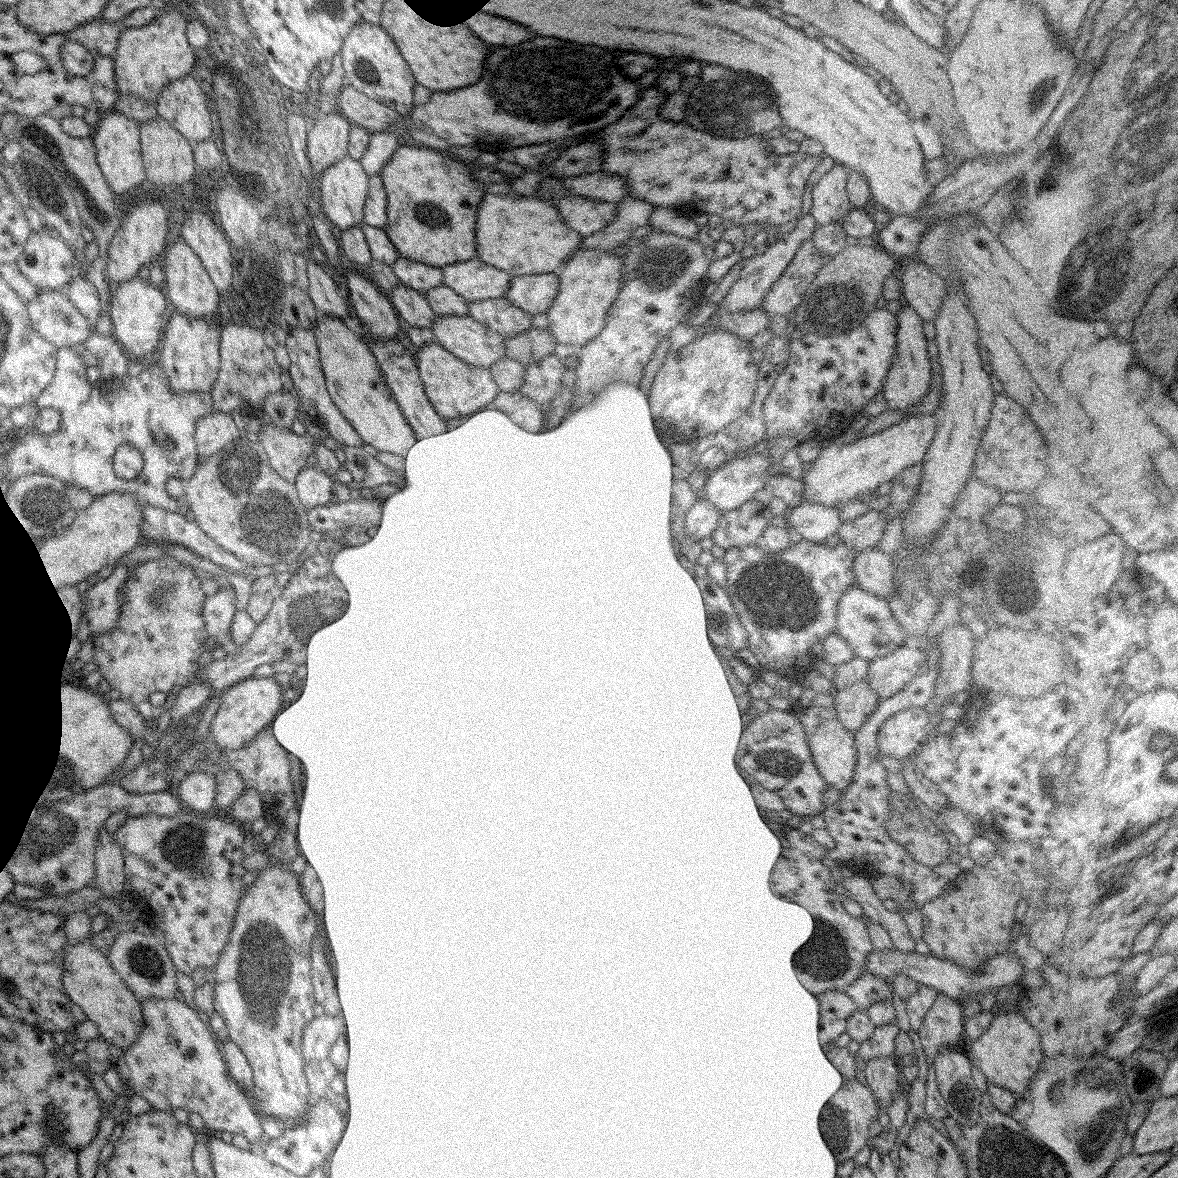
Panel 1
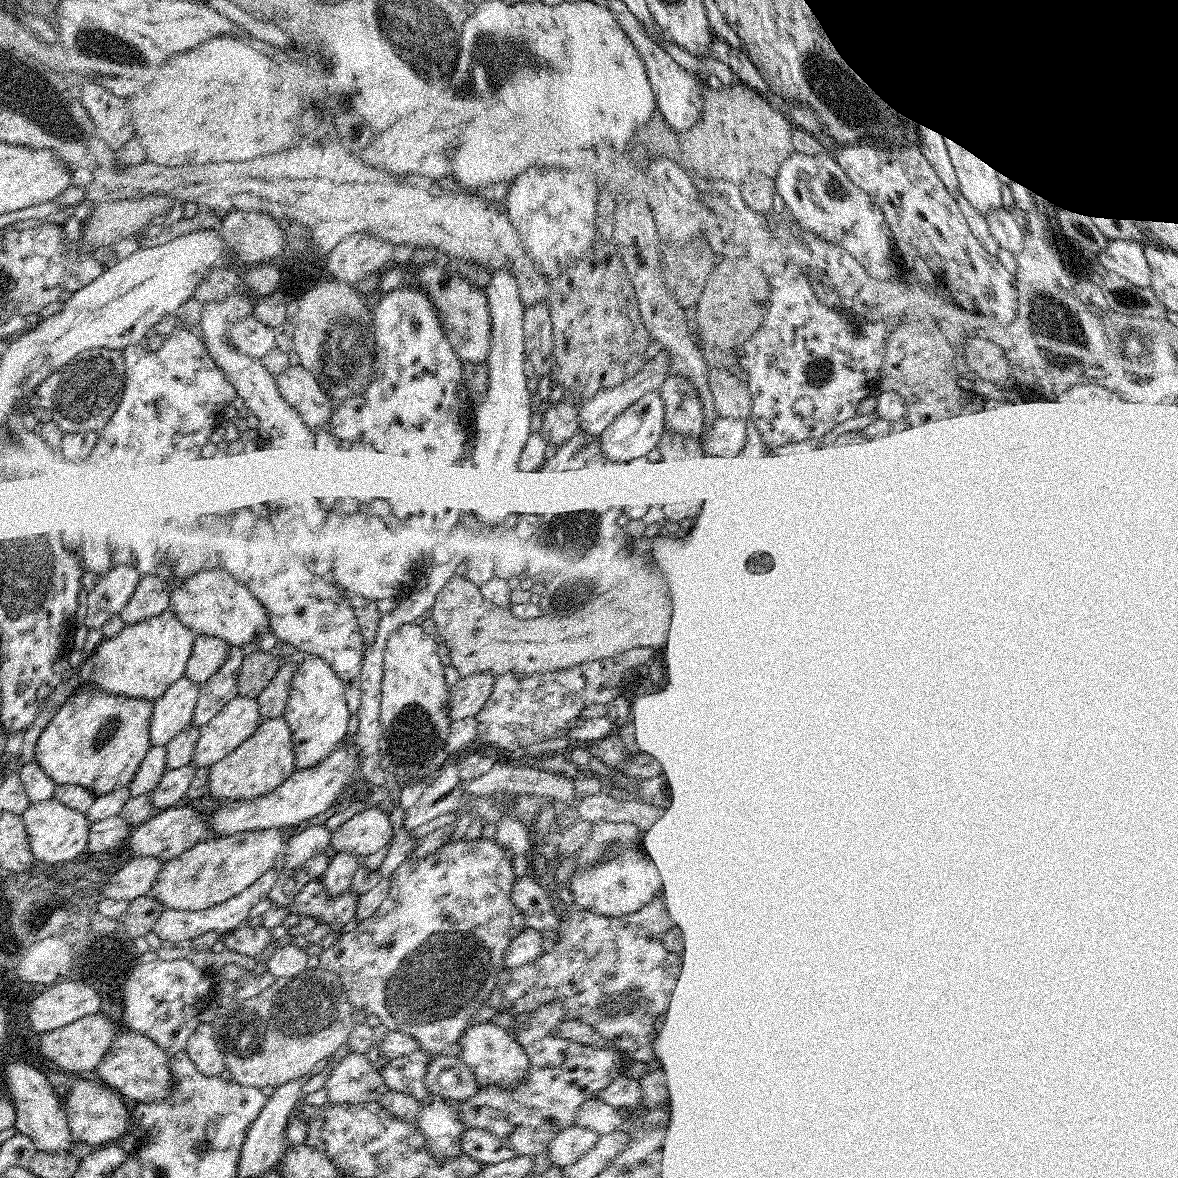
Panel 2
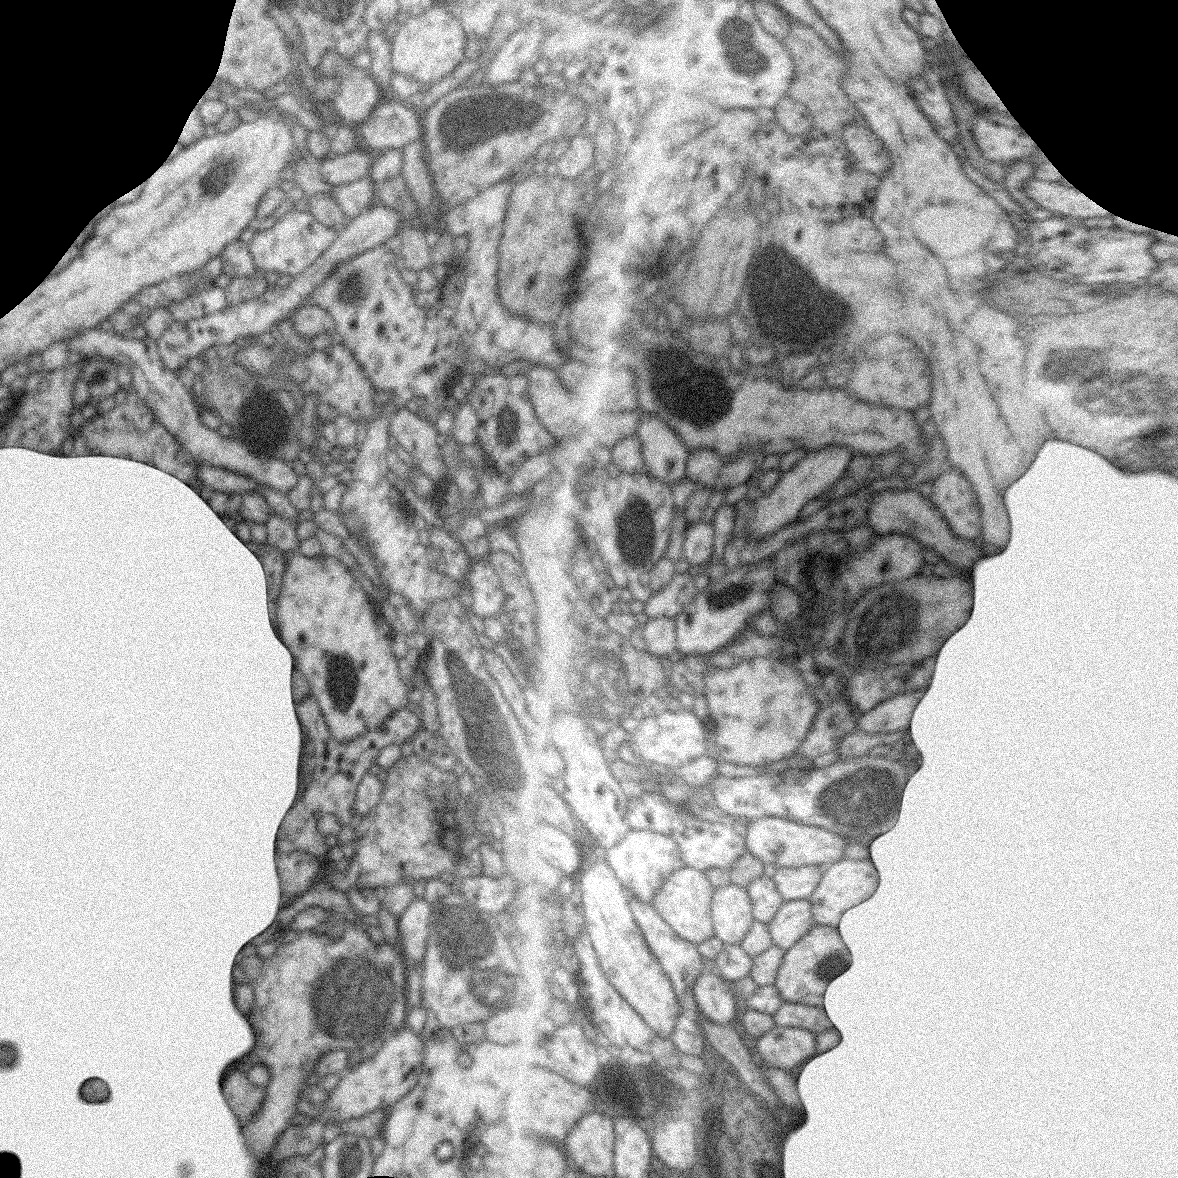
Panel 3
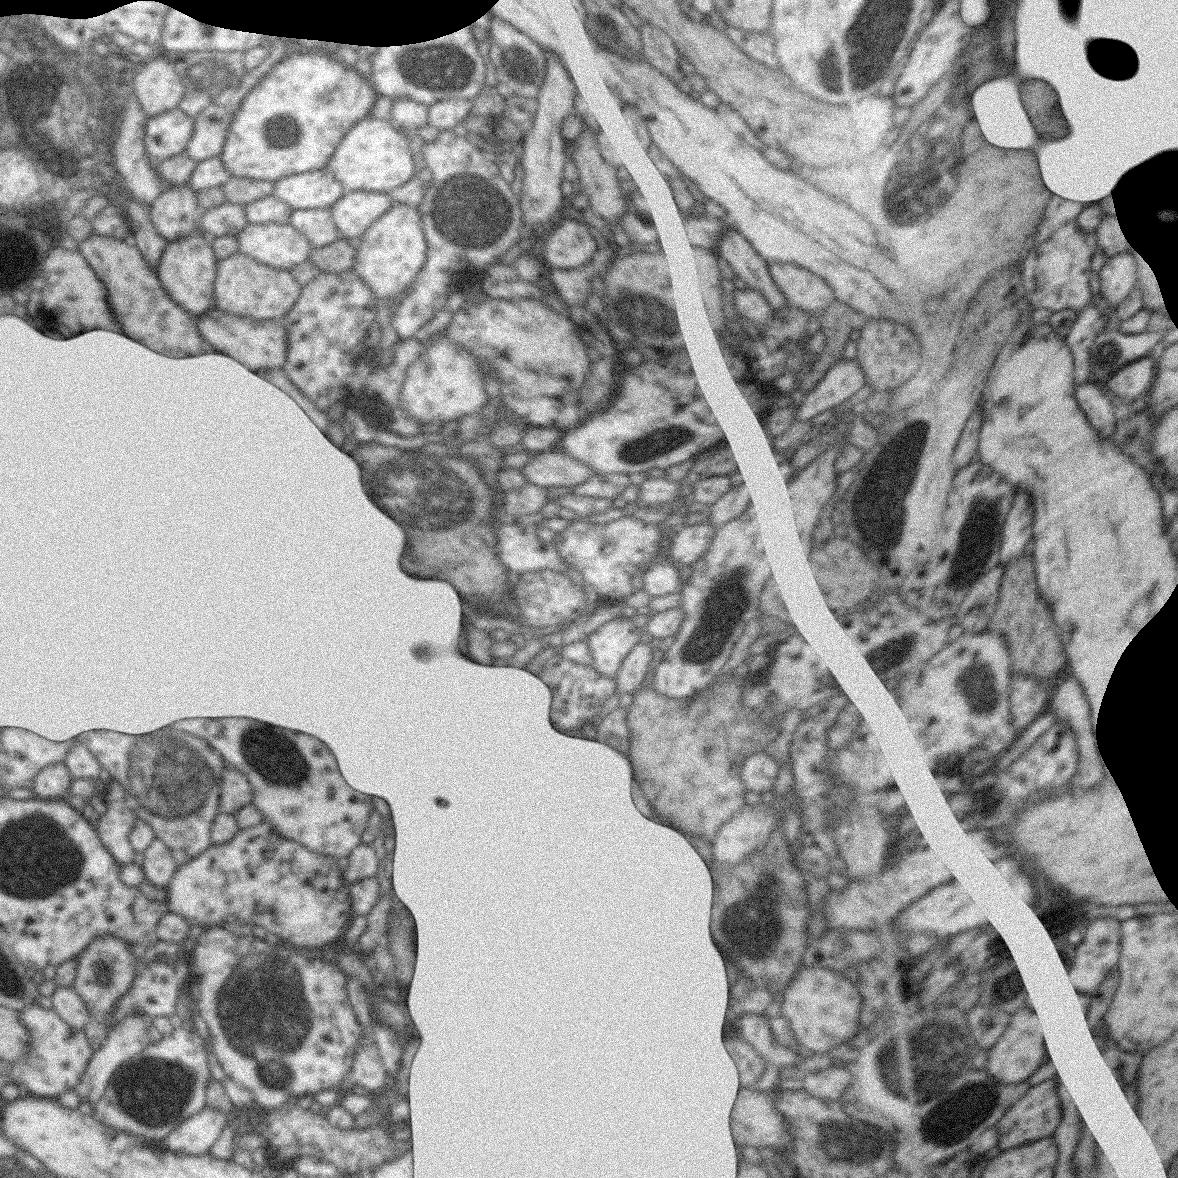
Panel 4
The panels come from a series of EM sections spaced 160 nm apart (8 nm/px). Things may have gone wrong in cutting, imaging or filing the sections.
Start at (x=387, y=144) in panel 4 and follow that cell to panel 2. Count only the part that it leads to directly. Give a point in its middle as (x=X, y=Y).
(x=148, y=660)

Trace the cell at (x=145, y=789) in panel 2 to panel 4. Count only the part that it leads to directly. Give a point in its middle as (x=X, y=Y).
(x=244, y=191)

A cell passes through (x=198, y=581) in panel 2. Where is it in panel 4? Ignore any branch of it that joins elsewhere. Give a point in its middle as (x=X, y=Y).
(x=392, y=254)

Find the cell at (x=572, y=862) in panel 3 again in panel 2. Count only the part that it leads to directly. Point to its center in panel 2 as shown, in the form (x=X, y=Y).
(x=366, y=832)

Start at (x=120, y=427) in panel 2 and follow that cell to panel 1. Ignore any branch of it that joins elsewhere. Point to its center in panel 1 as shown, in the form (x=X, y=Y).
(x=738, y=177)

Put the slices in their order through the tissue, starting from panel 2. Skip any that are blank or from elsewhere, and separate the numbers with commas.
2, 1, 3, 4

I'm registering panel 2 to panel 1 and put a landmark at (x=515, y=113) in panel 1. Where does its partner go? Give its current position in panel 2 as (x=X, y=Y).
(x=37, y=605)

